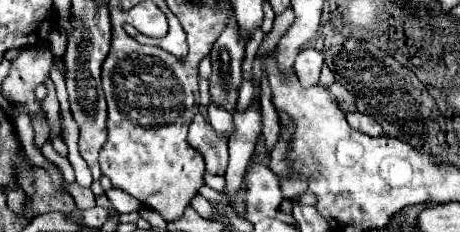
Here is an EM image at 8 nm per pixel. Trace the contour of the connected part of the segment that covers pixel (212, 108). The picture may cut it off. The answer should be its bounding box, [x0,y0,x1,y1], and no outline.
[208,101,233,139]

